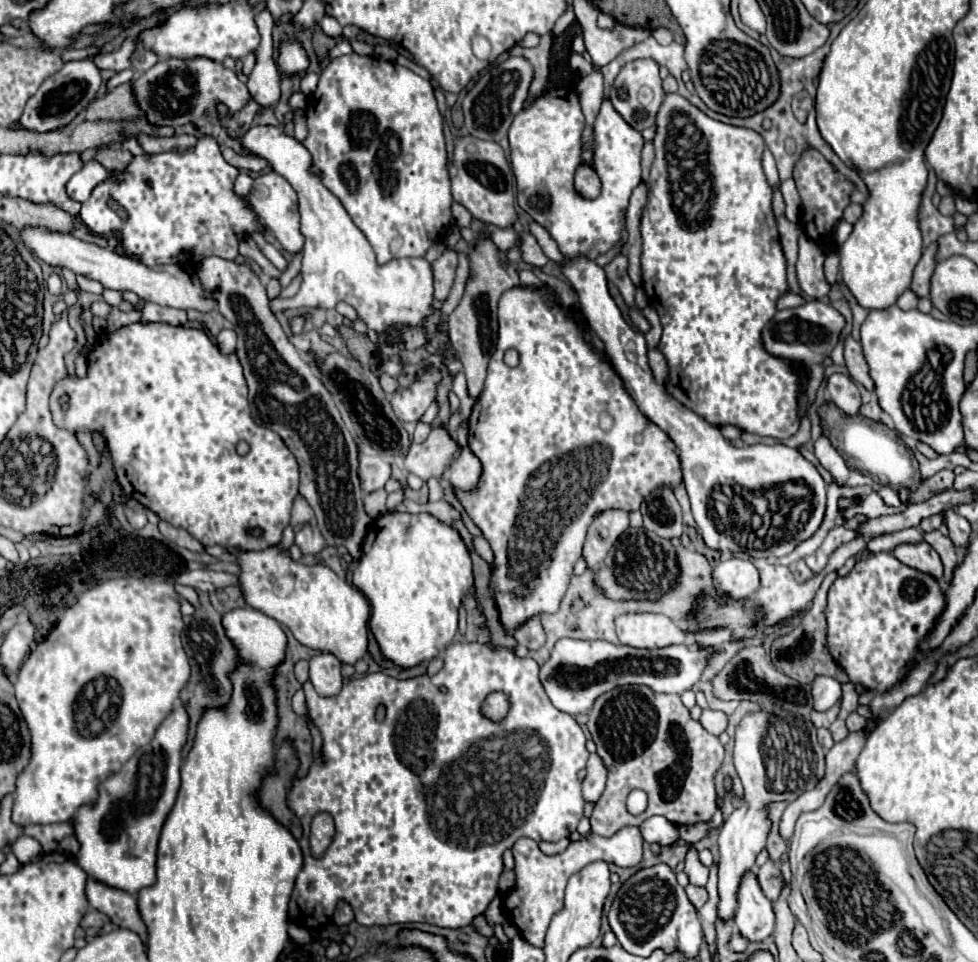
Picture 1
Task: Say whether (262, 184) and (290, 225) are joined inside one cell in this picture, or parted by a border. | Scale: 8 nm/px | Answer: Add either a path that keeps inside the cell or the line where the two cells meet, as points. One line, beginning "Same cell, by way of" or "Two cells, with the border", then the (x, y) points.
Same cell, by way of (273, 216)

